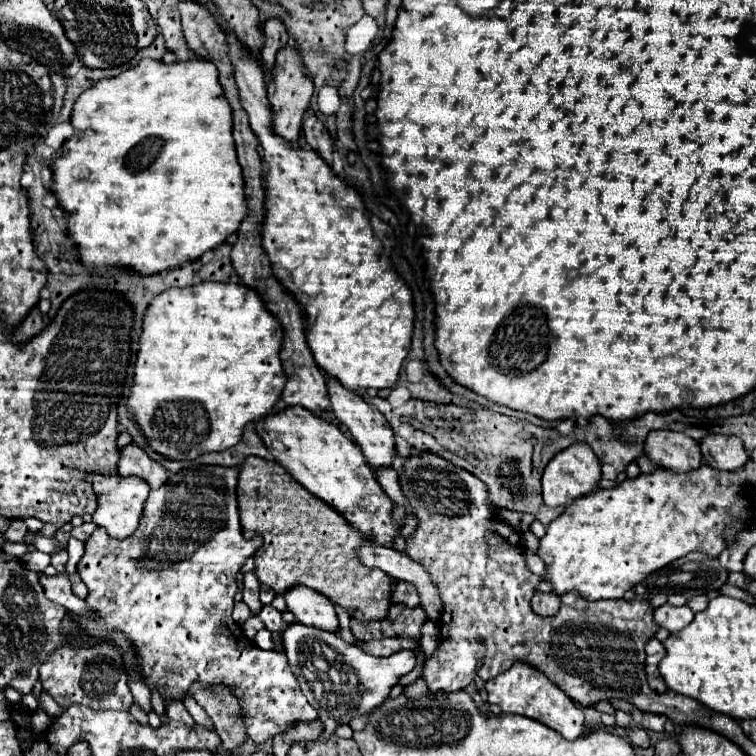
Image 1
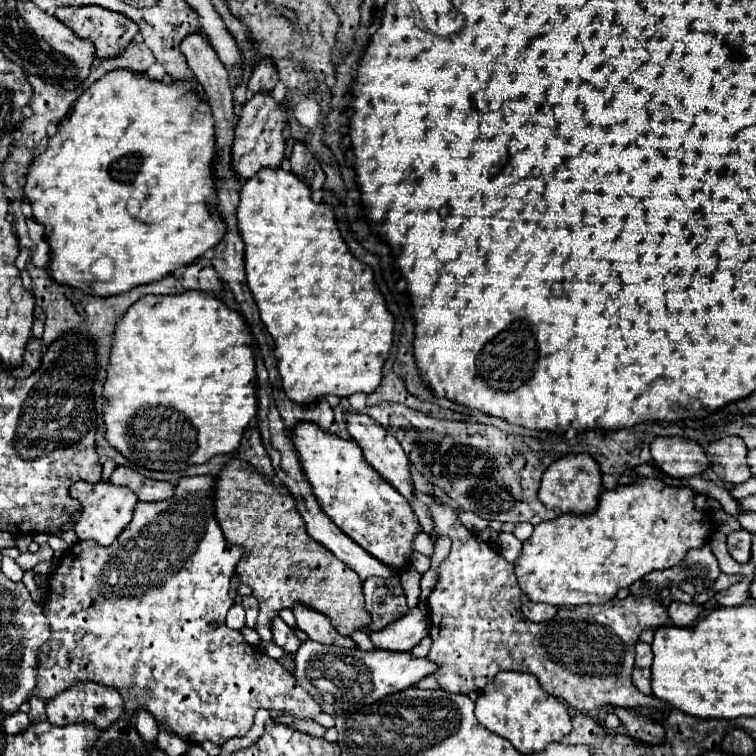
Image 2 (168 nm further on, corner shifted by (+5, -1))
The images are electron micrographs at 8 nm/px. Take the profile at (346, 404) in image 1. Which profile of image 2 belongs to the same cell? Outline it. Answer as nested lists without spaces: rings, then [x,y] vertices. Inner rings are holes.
[[[346,414],[346,426],[348,426],[352,440],[358,442],[358,446],[362,448],[366,462],[378,474],[382,474],[382,478],[386,478],[386,482],[390,482],[406,500],[412,500],[414,484],[412,484],[412,476],[410,476],[410,464],[408,464],[408,458],[404,454],[402,446],[398,446],[398,440],[392,434],[386,434],[386,430],[382,430],[382,426],[378,426],[372,418],[366,418],[362,414]]]

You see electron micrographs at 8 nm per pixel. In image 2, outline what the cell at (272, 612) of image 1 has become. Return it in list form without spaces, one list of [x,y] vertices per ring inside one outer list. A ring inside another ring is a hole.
[[[274,618],[272,622],[272,634],[274,634],[274,642],[284,648],[284,652],[288,654],[296,654],[298,648],[300,648],[300,640],[298,636],[294,634],[294,630],[290,626],[286,626],[286,622],[282,622],[280,618]]]

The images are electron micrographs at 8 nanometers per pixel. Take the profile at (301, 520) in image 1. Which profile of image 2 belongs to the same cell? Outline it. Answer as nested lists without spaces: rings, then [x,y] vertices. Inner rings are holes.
[[[232,458],[214,482],[214,514],[226,542],[244,548],[244,556],[236,564],[236,574],[242,584],[252,588],[252,594],[260,602],[256,630],[262,632],[264,642],[270,640],[264,630],[270,632],[270,622],[278,612],[296,604],[328,616],[342,636],[350,636],[370,622],[366,618],[358,574],[306,534],[296,502],[284,486],[262,478],[248,462]]]

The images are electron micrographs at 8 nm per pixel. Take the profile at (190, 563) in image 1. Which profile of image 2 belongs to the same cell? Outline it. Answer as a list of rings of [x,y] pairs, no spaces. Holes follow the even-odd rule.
[[[212,476],[182,478],[178,482],[178,486],[174,490],[174,496],[170,500],[156,502],[156,504],[138,502],[136,508],[134,508],[132,522],[106,548],[98,546],[96,542],[90,542],[90,540],[76,542],[74,546],[70,546],[66,550],[66,554],[60,558],[56,570],[48,578],[48,594],[46,594],[46,602],[42,606],[42,612],[50,620],[52,636],[38,652],[36,688],[32,690],[32,694],[38,696],[40,700],[48,702],[56,694],[68,690],[70,686],[74,686],[78,682],[98,682],[98,684],[110,686],[110,688],[120,692],[120,696],[124,700],[124,714],[126,714],[128,722],[132,722],[134,714],[140,708],[148,710],[158,724],[162,724],[168,732],[178,734],[182,740],[186,740],[190,744],[202,744],[204,740],[210,740],[210,742],[222,746],[230,738],[244,736],[250,730],[250,726],[252,726],[254,712],[260,710],[260,708],[264,708],[268,712],[276,710],[276,712],[284,712],[284,714],[292,714],[296,718],[314,718],[314,716],[318,716],[322,712],[322,706],[318,706],[318,702],[314,702],[314,698],[310,694],[306,694],[306,690],[302,686],[298,686],[298,682],[296,682],[296,678],[292,674],[288,674],[274,658],[262,654],[256,646],[246,644],[238,630],[230,630],[224,624],[226,612],[234,604],[234,600],[230,598],[230,578],[232,578],[236,562],[242,558],[242,554],[244,554],[242,546],[230,546],[224,540],[222,530],[220,530],[220,526],[218,526],[218,522],[214,518],[214,478]],[[210,622],[218,622],[220,626],[218,628],[210,628]]]

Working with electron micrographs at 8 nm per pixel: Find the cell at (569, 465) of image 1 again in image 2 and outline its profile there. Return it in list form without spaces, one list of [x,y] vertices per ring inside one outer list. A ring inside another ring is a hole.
[[[568,454],[558,458],[546,468],[538,490],[538,498],[546,508],[562,514],[590,514],[598,506],[600,492],[602,492],[602,472],[598,462],[588,454]]]

